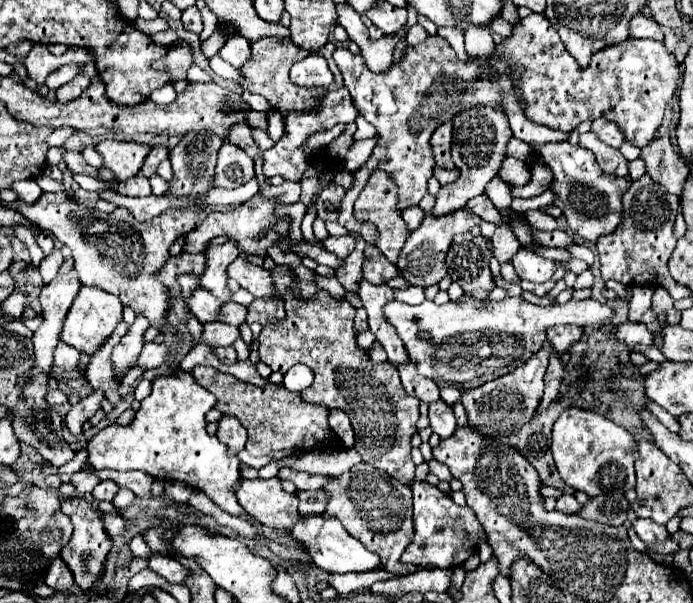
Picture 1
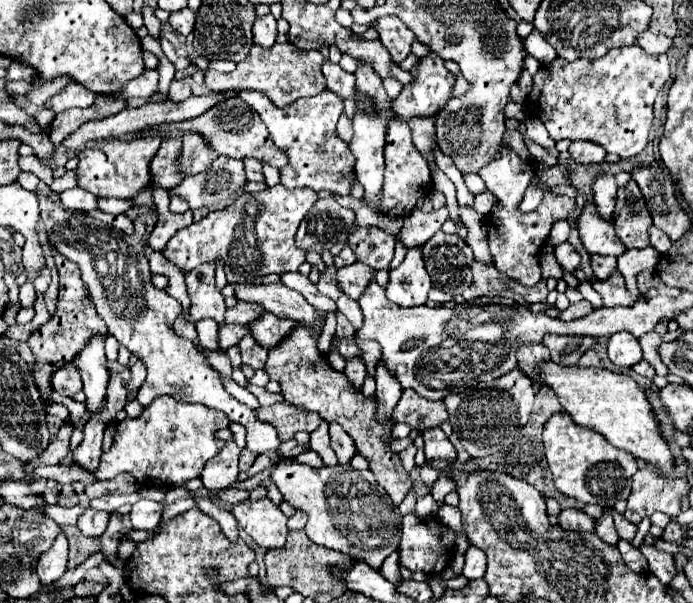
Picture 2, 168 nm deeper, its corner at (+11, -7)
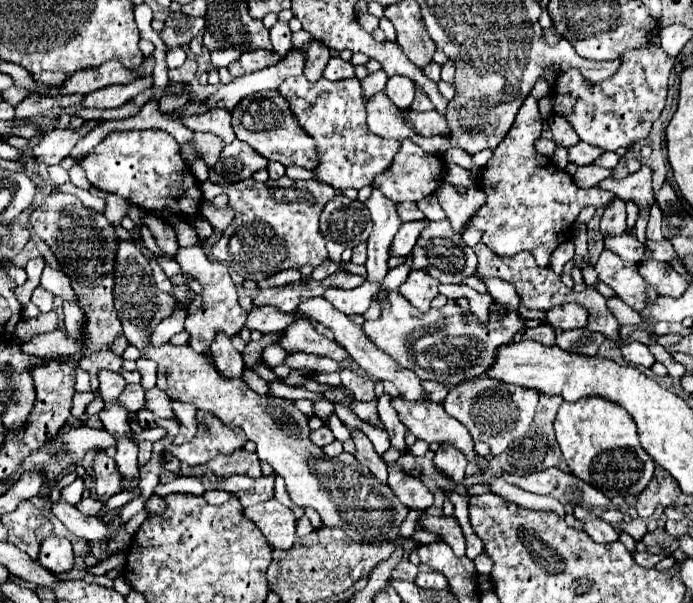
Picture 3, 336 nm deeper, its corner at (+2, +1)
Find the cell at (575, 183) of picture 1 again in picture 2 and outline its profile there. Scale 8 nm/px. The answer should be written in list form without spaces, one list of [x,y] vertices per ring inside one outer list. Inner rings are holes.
[[[588,202],[582,210],[582,216],[578,218],[578,230],[580,240],[588,254],[600,254],[600,256],[620,256],[626,252],[626,246],[618,240],[614,226],[610,222],[604,222],[596,214],[594,202]]]

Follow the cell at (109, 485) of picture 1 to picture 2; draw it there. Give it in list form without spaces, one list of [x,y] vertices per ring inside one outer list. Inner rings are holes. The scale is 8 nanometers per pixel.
[[[110,494],[110,496],[94,498],[94,500],[90,502],[90,506],[92,506],[92,508],[98,508],[98,510],[108,510],[108,512],[112,512],[112,510],[116,510],[118,506],[122,506],[122,504],[132,504],[132,502],[136,502],[132,496],[116,496],[116,494]]]

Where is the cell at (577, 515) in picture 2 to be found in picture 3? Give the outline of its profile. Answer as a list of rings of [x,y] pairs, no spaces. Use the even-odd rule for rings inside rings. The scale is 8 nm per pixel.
[[[575,506],[574,516],[577,520],[581,520],[585,524],[585,532],[595,540],[595,542],[615,542],[619,540],[619,534],[615,532],[613,526],[609,526],[607,522],[603,522],[593,510],[583,508],[583,506]]]

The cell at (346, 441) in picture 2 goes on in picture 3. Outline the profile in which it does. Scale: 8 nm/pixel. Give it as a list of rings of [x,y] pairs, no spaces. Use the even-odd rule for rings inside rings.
[[[355,430],[351,438],[355,442],[355,458],[359,460],[359,464],[367,466],[383,484],[387,484],[387,466],[383,464],[381,456],[375,452],[371,440],[361,430]]]

